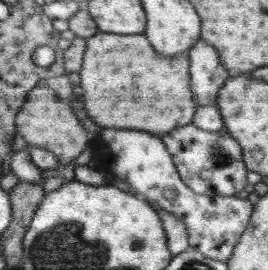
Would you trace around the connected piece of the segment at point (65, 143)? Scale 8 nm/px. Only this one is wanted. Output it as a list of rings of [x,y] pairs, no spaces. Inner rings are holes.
[[[35,87],[35,91],[31,91],[31,99],[27,99],[18,113],[19,136],[30,146],[43,147],[55,154],[59,165],[69,166],[87,145],[87,133],[81,127],[79,119],[73,115],[71,107],[67,107],[67,101],[51,101],[51,95],[57,94],[50,87]]]

